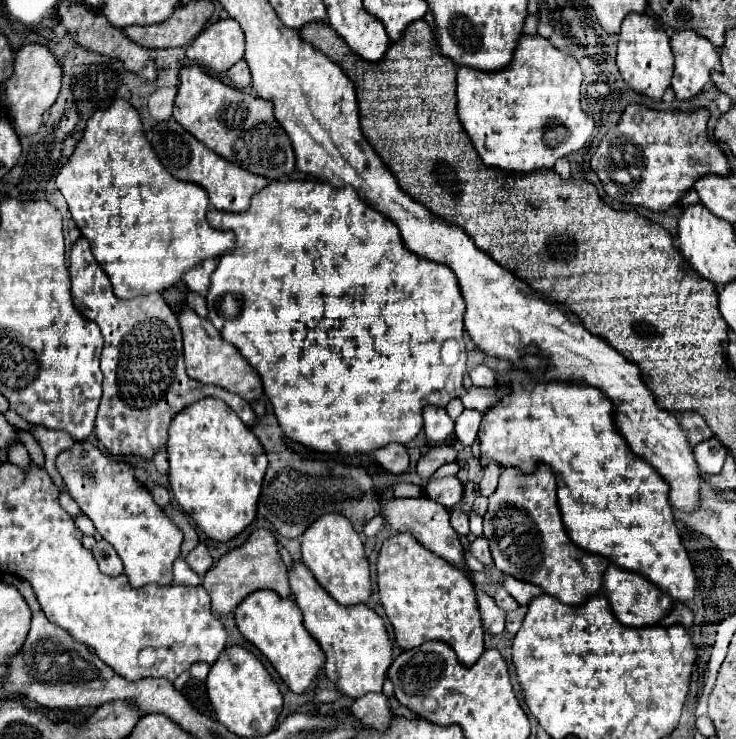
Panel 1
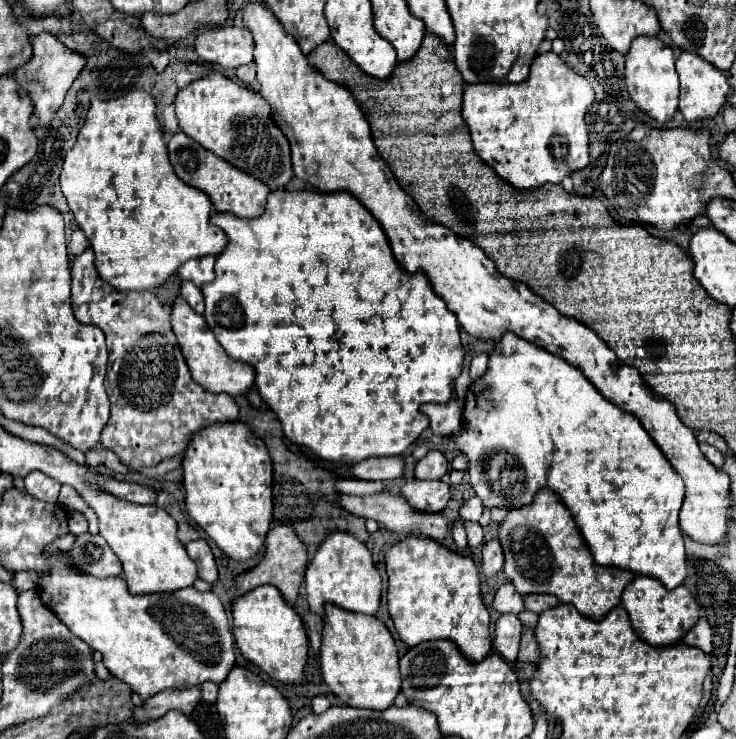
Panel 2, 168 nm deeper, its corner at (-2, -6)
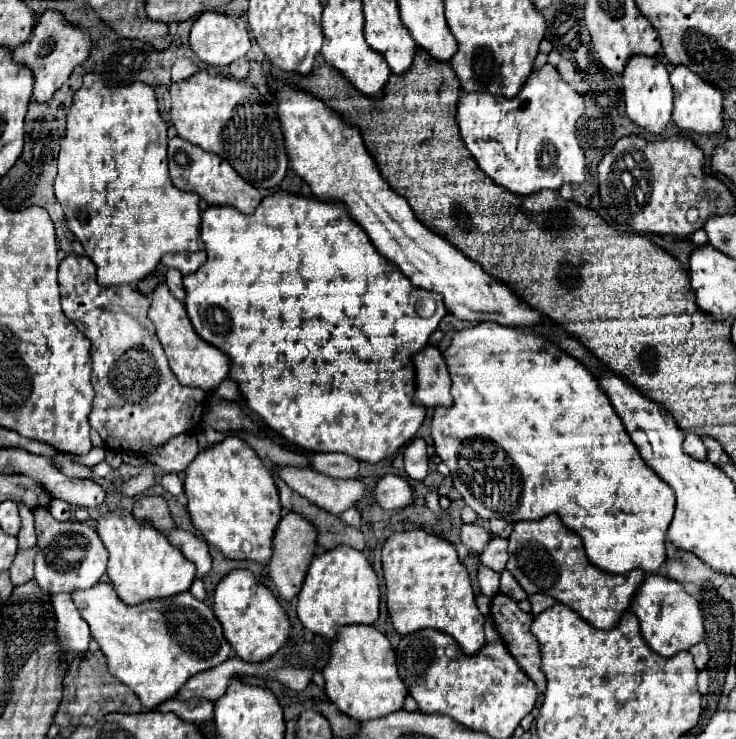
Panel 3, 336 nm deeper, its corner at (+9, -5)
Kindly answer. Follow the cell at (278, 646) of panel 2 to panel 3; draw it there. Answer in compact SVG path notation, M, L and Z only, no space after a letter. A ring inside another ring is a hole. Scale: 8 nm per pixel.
M232 570L216 584L212 612L220 620L228 644L246 662L262 662L276 654L290 634L290 620L284 608L278 604L274 594L254 578L250 570Z

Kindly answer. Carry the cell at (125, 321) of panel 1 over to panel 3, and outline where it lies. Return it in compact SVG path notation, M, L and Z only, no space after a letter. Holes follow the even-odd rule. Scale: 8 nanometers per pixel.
M70 254L60 262L58 284L62 296L64 314L76 324L80 332L92 342L92 386L94 386L94 404L90 412L90 426L102 436L104 444L116 452L134 452L148 454L154 448L166 444L170 438L190 432L200 426L204 416L206 392L200 388L182 386L172 374L162 344L156 336L154 324L148 320L146 312L150 302L132 286L100 286L96 282L96 266L88 256Z

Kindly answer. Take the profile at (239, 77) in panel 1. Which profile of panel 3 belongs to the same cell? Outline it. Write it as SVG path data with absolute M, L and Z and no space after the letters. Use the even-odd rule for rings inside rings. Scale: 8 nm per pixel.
M238 58L238 60L234 60L234 62L228 66L228 72L230 72L234 78L244 80L246 74L248 74L248 60L246 60L246 58Z

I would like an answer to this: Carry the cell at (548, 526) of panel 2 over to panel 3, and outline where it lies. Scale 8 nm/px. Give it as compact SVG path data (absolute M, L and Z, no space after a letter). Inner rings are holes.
M548 514L540 520L516 522L508 540L510 558L508 570L526 590L526 594L548 594L558 602L570 606L586 622L596 628L612 628L624 614L640 584L644 582L642 570L630 570L626 574L608 574L592 566L578 534L568 530L556 514Z

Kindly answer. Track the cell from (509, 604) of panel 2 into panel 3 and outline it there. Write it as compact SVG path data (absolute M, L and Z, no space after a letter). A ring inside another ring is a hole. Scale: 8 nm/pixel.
M504 570L502 572L502 578L500 578L500 592L502 594L506 594L506 596L510 596L510 598L514 598L514 600L524 600L524 598L528 598L528 594L524 592L524 588L520 588L520 584L512 578L512 574L508 572L508 570Z

